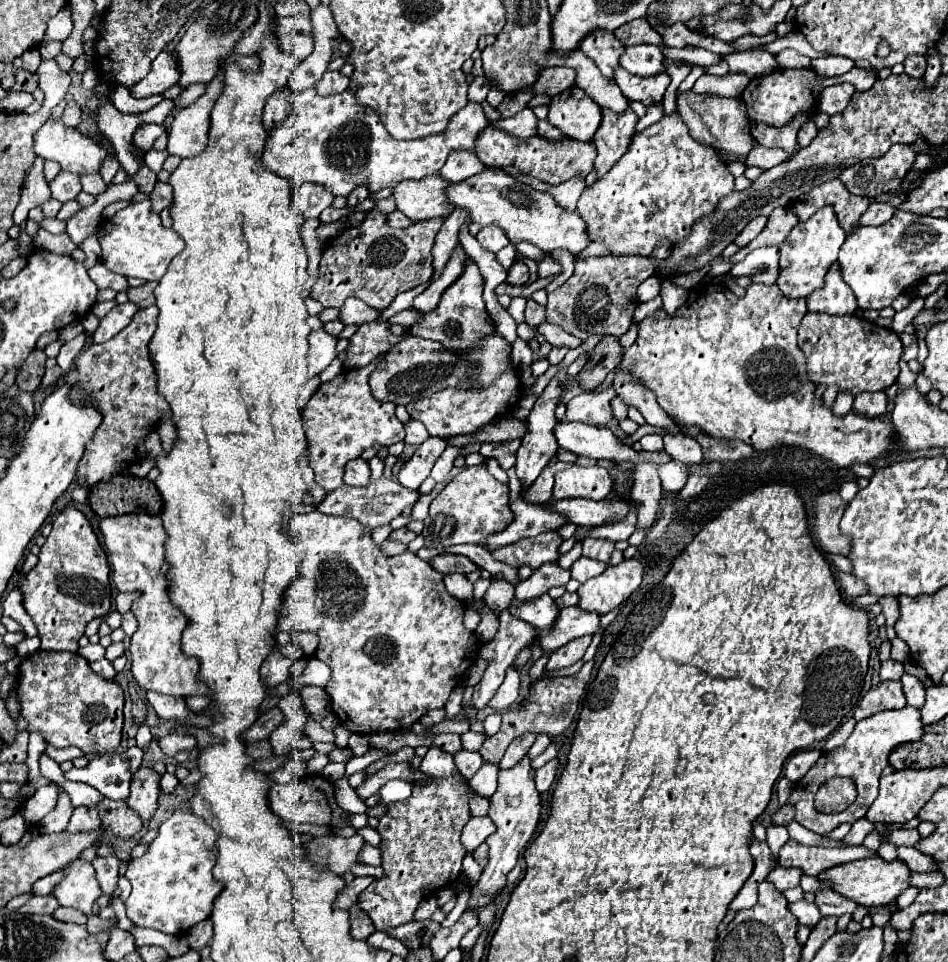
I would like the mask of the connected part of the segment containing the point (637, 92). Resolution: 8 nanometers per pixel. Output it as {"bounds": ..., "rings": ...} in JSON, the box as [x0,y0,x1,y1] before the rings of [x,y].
{"bounds":[613,67,671,107],"rings":[[[621,67],[613,71],[613,77],[629,101],[641,101],[647,107],[663,101],[663,93],[671,81],[665,71],[651,77],[639,77]]]}

